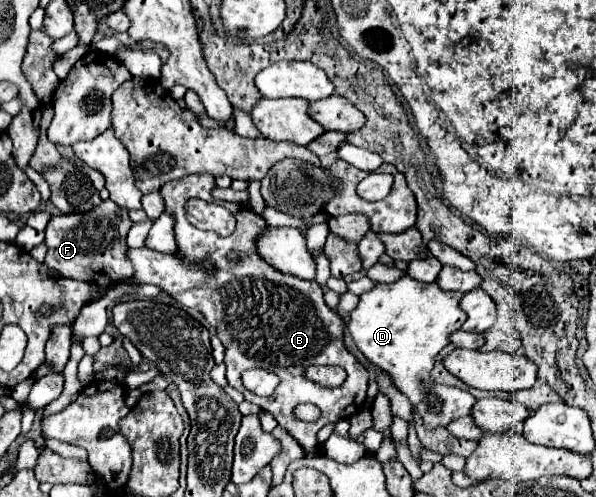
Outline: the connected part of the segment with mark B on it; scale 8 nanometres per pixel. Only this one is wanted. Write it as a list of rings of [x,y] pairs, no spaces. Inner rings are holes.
[[[191,175],[191,177],[181,177],[177,181],[169,181],[167,185],[163,185],[163,189],[159,191],[163,195],[165,201],[165,213],[175,217],[175,239],[179,245],[179,255],[181,257],[173,257],[173,255],[165,255],[153,249],[129,249],[127,251],[127,259],[133,263],[135,275],[131,277],[131,281],[135,283],[151,283],[157,285],[161,291],[169,293],[177,303],[185,305],[185,307],[195,307],[197,311],[201,311],[205,315],[205,319],[215,319],[215,327],[217,327],[217,335],[221,339],[221,343],[225,345],[225,365],[227,365],[227,381],[231,387],[243,391],[245,399],[259,405],[263,411],[269,411],[277,423],[289,431],[289,435],[293,439],[299,441],[299,445],[305,451],[311,451],[317,447],[317,431],[321,427],[325,427],[327,423],[337,423],[341,419],[347,419],[351,415],[355,415],[363,403],[365,403],[365,393],[367,393],[367,385],[369,385],[369,373],[367,369],[355,359],[355,355],[351,355],[345,347],[343,347],[343,321],[341,317],[329,309],[323,301],[323,291],[315,281],[303,281],[299,277],[293,275],[283,275],[279,271],[275,271],[273,267],[269,267],[259,255],[257,255],[257,247],[255,247],[255,239],[259,235],[259,231],[263,231],[265,221],[263,217],[255,215],[251,209],[247,209],[245,205],[235,205],[235,203],[227,203],[227,201],[217,201],[211,197],[211,187],[215,185],[215,179],[211,175]],[[189,197],[197,197],[197,199],[205,199],[211,203],[219,203],[223,207],[227,207],[235,217],[237,217],[237,227],[229,237],[219,237],[215,233],[207,233],[207,231],[199,231],[195,229],[187,219],[185,219],[185,201]],[[235,251],[241,255],[239,261],[231,261],[227,255]],[[203,259],[211,259],[215,263],[215,273],[203,273],[199,271],[197,263]],[[311,365],[339,365],[345,369],[347,379],[343,381],[343,385],[339,387],[319,387],[319,395],[317,397],[301,397],[301,371],[311,367]],[[249,367],[279,367],[279,385],[275,389],[275,393],[271,397],[259,397],[255,393],[247,393],[247,389],[243,389],[243,383],[239,381],[241,371],[247,371]],[[299,403],[313,403],[321,409],[321,419],[317,419],[315,423],[299,423],[293,417],[293,407]]]

